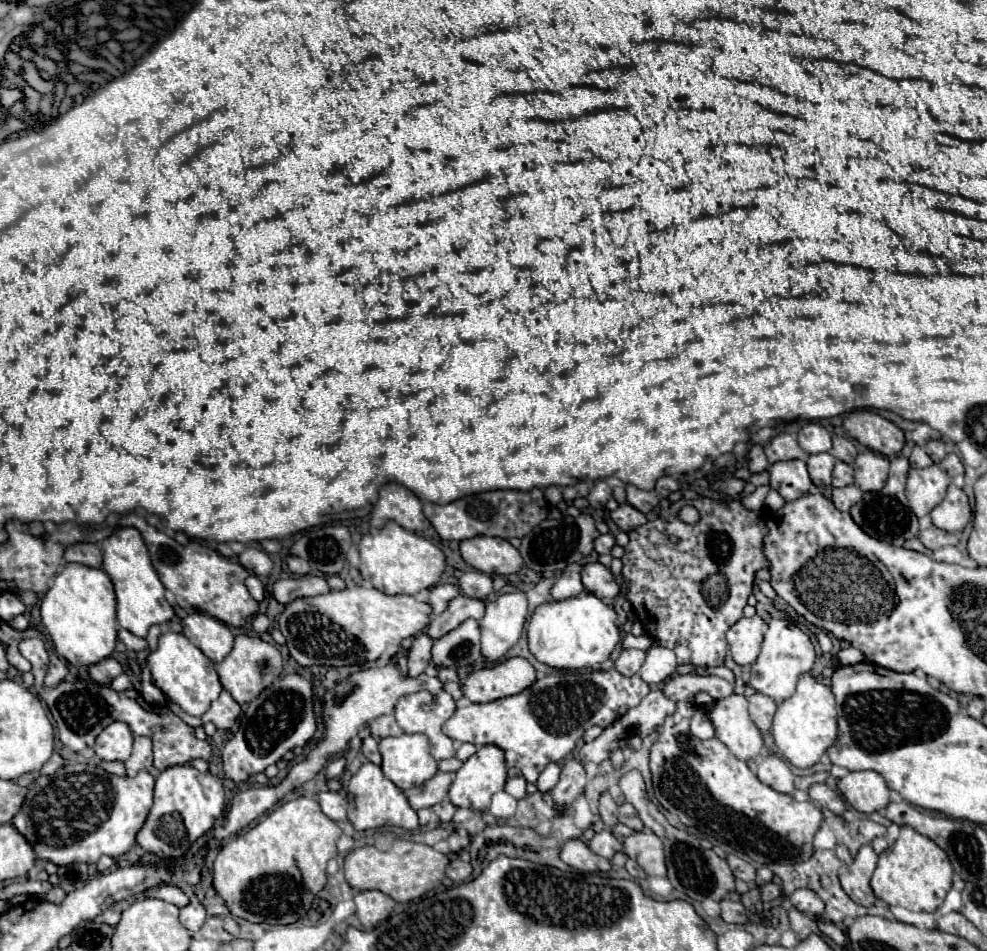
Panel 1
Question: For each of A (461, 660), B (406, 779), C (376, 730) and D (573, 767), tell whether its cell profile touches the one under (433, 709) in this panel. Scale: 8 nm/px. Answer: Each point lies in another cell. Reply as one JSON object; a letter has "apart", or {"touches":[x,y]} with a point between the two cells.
{"A":"apart","B":{"touches":[428,742]},"C":{"touches":[397,723]},"D":"apart"}

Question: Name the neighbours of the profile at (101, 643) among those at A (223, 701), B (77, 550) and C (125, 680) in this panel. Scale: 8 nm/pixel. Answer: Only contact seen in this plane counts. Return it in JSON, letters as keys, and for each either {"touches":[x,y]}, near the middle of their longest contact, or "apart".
{"A":"apart","B":{"touches":[82,564]},"C":"apart"}

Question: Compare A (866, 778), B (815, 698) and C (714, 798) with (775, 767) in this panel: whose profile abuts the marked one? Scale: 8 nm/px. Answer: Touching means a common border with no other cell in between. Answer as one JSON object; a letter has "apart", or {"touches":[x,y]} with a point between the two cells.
{"A":"apart","B":{"touches":[785,759]},"C":{"touches":[771,786]}}

